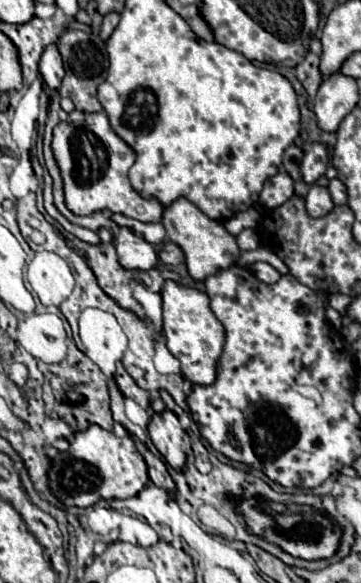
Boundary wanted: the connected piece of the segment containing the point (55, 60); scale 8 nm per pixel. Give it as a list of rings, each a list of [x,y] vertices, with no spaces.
[[[55,45],[47,47],[41,61],[39,61],[39,73],[41,73],[41,79],[43,83],[53,89],[53,91],[59,91],[61,89],[61,81],[65,77],[65,69],[63,69],[63,63],[61,63],[61,55],[57,53]]]

